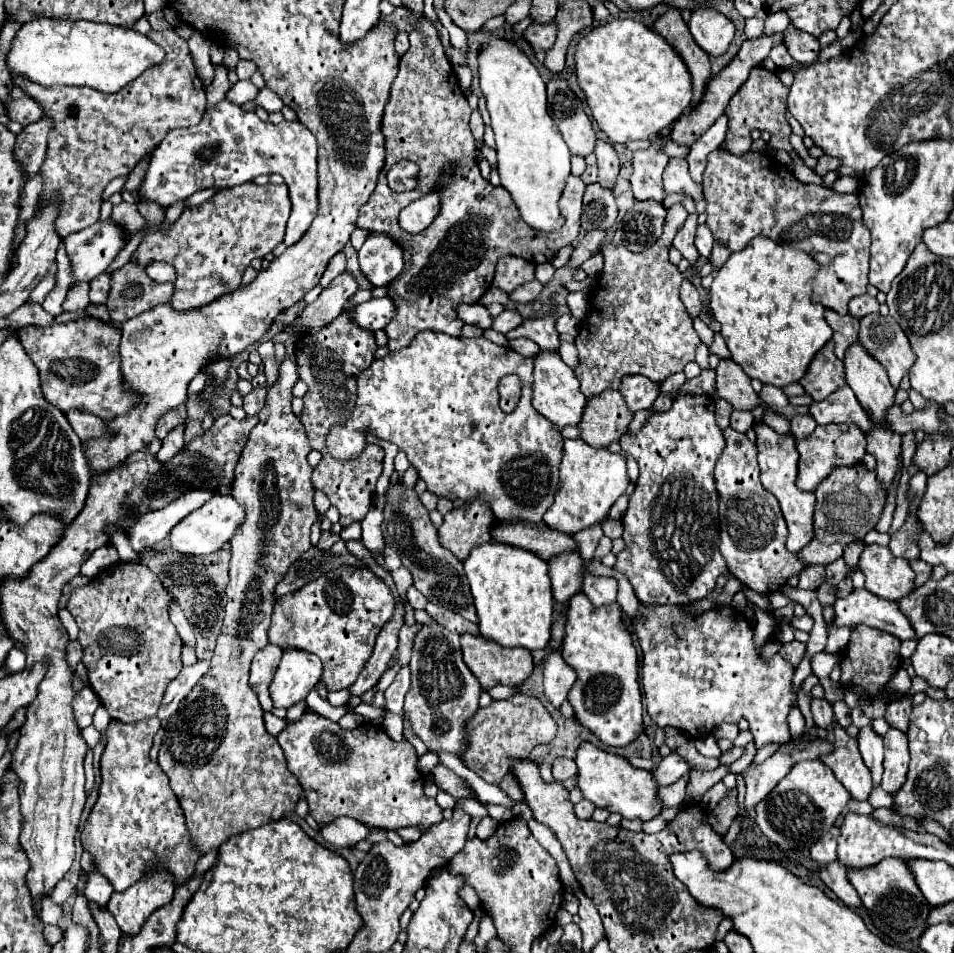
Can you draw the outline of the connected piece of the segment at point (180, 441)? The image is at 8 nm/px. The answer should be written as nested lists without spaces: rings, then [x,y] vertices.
[[[177,425],[177,429],[171,429],[169,435],[163,439],[163,447],[157,453],[159,461],[167,463],[185,445],[183,437],[185,437],[185,425]]]

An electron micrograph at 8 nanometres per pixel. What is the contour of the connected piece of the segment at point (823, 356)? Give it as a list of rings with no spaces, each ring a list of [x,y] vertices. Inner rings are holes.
[[[829,341],[811,361],[807,375],[799,381],[807,395],[813,397],[813,401],[823,401],[833,391],[841,389],[841,385],[847,385],[843,375],[843,361],[833,353],[833,343]]]

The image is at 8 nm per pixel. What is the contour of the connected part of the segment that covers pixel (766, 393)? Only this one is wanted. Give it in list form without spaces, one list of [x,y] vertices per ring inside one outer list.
[[[763,385],[759,397],[761,397],[763,403],[767,403],[767,405],[771,405],[771,407],[777,407],[779,411],[789,405],[789,397],[783,393],[783,389],[773,387],[773,385]]]

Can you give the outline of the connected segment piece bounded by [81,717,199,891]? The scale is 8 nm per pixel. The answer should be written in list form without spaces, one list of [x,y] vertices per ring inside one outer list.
[[[157,717],[137,723],[111,721],[105,733],[107,745],[101,757],[99,799],[85,823],[81,843],[93,853],[97,871],[113,883],[115,891],[133,885],[151,863],[167,867],[175,875],[175,883],[183,883],[193,875],[199,859],[199,853],[189,843],[185,817],[169,787],[169,779],[149,759],[159,727]]]

